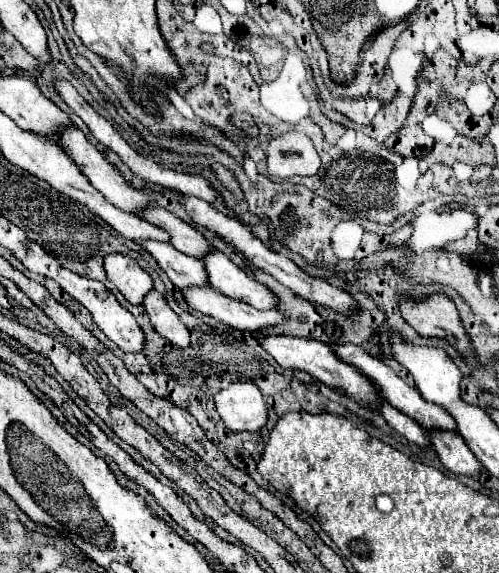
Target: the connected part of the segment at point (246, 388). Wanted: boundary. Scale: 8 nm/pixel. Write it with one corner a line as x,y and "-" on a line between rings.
233,383
215,395
215,405
231,431
261,431
267,423
269,403
253,383

